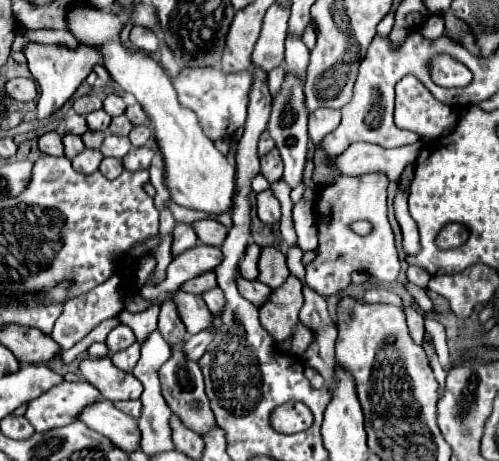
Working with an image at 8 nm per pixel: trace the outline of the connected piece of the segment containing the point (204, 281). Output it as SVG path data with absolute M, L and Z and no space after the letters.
M212 272L212 274L202 274L200 278L194 278L192 282L186 282L184 286L182 286L182 290L184 292L190 292L190 294L198 294L198 296L202 296L204 292L208 292L208 290L212 290L212 288L216 288L218 284L216 284L216 274Z

